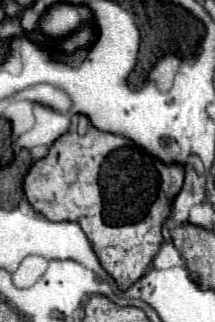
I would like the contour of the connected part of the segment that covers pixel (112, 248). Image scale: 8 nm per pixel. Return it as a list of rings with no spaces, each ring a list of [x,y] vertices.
[[[73,115],[69,131],[51,145],[45,159],[35,161],[33,167],[29,169],[23,181],[23,191],[29,205],[49,221],[79,223],[87,239],[91,241],[91,247],[95,249],[95,255],[99,257],[99,263],[103,265],[103,269],[115,279],[117,287],[125,291],[139,277],[143,277],[153,257],[157,255],[163,241],[161,225],[169,217],[171,203],[183,187],[185,171],[181,165],[165,165],[157,157],[147,153],[143,147],[135,145],[133,141],[113,133],[103,133],[93,125],[87,127],[85,135],[79,135],[77,125],[79,125],[79,115]]]

